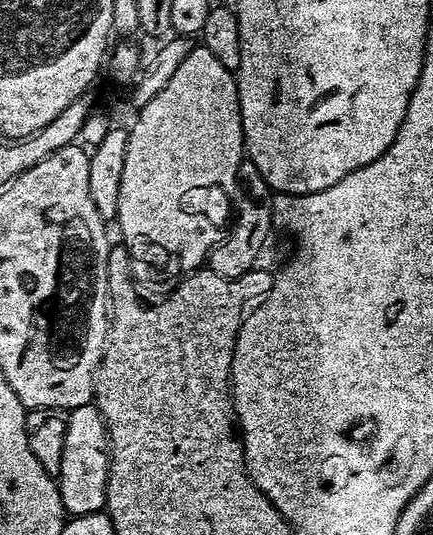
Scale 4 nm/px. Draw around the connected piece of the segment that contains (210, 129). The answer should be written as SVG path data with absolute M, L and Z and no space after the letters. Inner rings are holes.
M203 45L194 46L187 57L183 57L183 65L175 69L171 81L159 89L151 101L147 101L145 107L136 112L137 120L133 127L128 128L129 140L127 141L127 157L123 161L123 181L120 185L120 203L117 210L116 226L121 226L121 235L128 254L134 260L146 263L154 267L161 275L177 275L184 277L206 266L210 251L219 243L224 243L225 236L231 227L231 215L229 219L229 191L233 191L239 184L239 172L245 155L245 135L241 132L241 110L237 100L237 81L234 72L229 71L209 50Z

